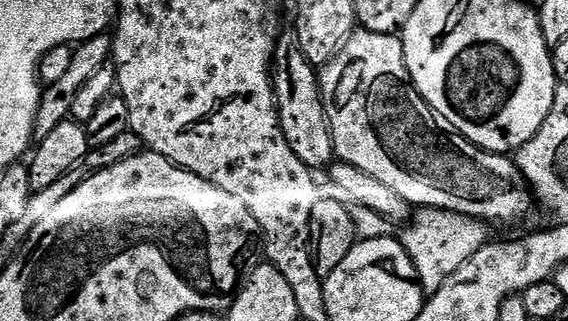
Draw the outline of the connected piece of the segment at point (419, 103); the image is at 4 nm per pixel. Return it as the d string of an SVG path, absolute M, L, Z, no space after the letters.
M363 28L353 29L352 33L345 39L335 58L323 67L319 75L320 92L324 95L324 110L328 113L328 126L332 129L332 149L335 157L341 162L354 164L354 168L362 168L369 176L374 176L381 184L387 184L402 200L406 200L409 207L423 208L426 210L445 210L454 214L461 214L476 219L478 222L493 224L497 222L500 226L512 226L520 222L534 207L534 195L528 185L528 181L522 176L515 161L511 157L502 154L492 154L488 150L475 146L470 140L466 140L457 132L453 126L445 125L443 121L430 108L430 104L416 91L415 86L409 81L406 60L404 59L404 44L396 34L379 34L370 32Z

